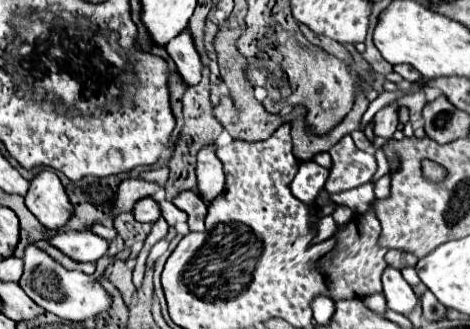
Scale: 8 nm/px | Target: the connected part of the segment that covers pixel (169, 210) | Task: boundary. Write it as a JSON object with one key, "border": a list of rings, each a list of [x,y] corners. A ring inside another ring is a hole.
{"border":[[[168,200],[160,202],[160,212],[162,212],[162,216],[166,218],[166,222],[168,222],[172,228],[176,228],[182,236],[184,236],[184,234],[188,234],[186,214],[182,214],[182,210],[178,210],[172,202],[168,202]]]}

